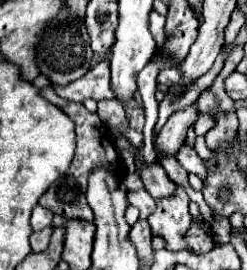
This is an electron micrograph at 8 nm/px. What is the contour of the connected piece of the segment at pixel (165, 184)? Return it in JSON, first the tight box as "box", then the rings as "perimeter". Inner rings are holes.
{"box":[141,161,175,199],"perimeter":[[[157,161],[151,165],[143,165],[141,181],[143,181],[145,191],[149,191],[149,195],[155,199],[167,197],[167,193],[171,193],[171,189],[175,189],[171,179],[165,175],[165,169]]]}

